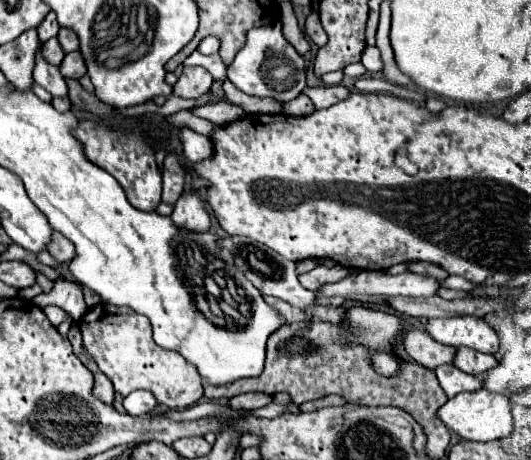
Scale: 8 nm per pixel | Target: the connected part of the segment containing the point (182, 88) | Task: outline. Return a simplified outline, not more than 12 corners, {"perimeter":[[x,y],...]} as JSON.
{"perimeter":[[185,66],[173,94],[199,98],[213,84],[201,66]]}

